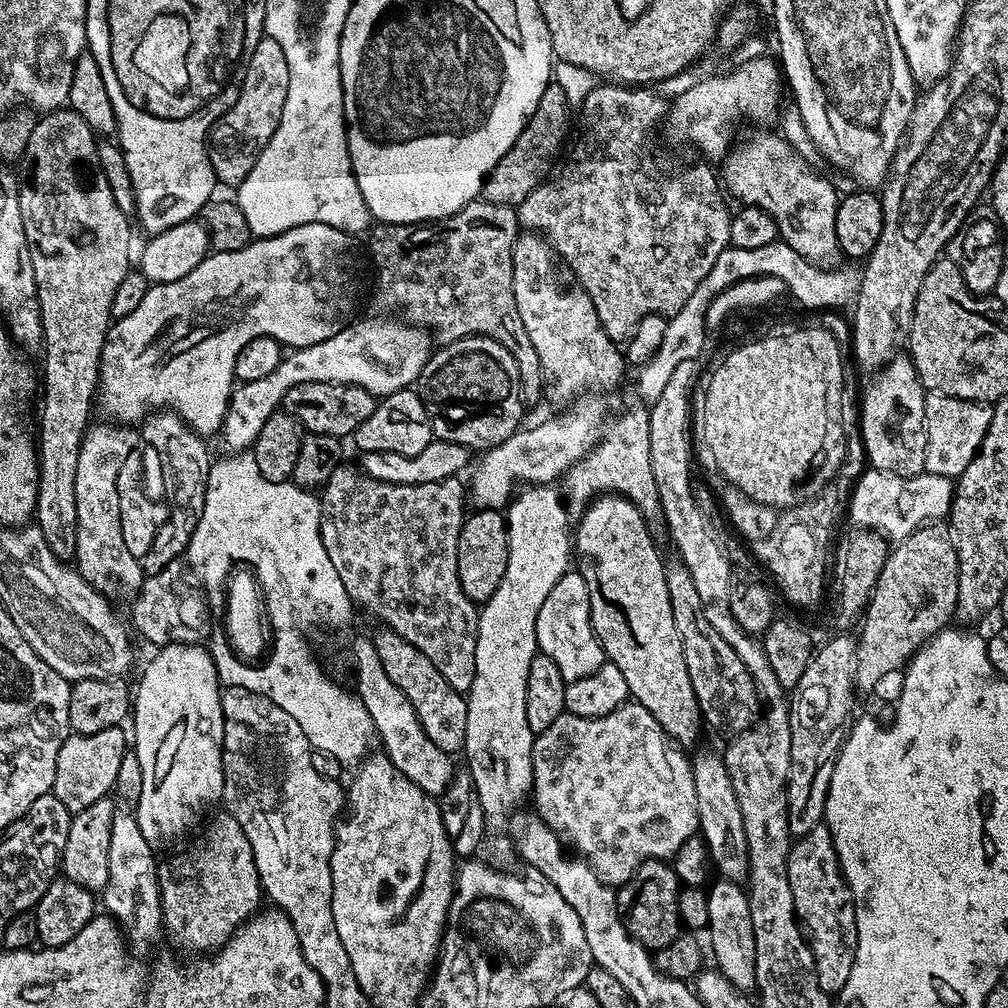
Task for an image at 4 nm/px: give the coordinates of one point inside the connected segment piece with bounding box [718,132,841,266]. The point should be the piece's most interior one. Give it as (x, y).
(764, 172)

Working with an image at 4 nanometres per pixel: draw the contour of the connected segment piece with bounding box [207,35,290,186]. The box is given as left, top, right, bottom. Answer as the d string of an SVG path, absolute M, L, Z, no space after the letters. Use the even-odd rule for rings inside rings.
M263 35L258 46L254 46L254 54L250 54L238 98L230 106L230 110L226 110L216 119L208 132L210 166L221 185L239 186L246 174L254 170L258 154L266 150L266 142L274 138L274 130L278 130L278 122L282 122L286 90L290 90L290 66L286 66L286 54L282 46L274 42L274 38Z

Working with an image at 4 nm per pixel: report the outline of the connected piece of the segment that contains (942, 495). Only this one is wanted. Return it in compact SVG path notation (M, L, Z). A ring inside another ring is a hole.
M871 466L865 467L860 474L860 481L851 489L846 505L846 516L853 520L856 528L867 528L869 532L879 532L889 541L899 542L925 524L949 515L954 484L947 476L925 471L916 476L899 476Z

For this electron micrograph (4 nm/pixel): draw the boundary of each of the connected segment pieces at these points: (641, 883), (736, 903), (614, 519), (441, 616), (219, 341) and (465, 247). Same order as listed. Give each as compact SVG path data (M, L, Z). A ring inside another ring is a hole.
M648 860L642 866L638 866L638 870L626 883L619 885L616 894L616 905L620 911L620 916L624 920L626 930L637 942L649 950L655 950L666 946L670 942L674 942L674 938L681 935L682 925L680 915L678 914L678 894L682 885L676 877L675 870L672 869L671 863L663 860Z
M716 878L707 889L706 910L710 913L706 935L715 967L738 991L751 993L756 987L754 974L754 922L750 922L748 893L737 881ZM712 943L712 948L711 944Z
M601 494L579 513L574 524L574 564L586 578L586 590L590 590L590 618L594 634L600 639L607 663L622 670L626 678L629 697L642 705L666 730L671 740L681 746L689 746L700 736L702 717L694 686L690 686L690 674L686 671L686 658L682 658L682 638L678 626L674 626L674 610L670 606L670 594L666 591L666 560L660 557L652 541L649 521L625 496Z
M341 466L330 474L319 498L322 546L326 546L326 554L330 554L330 562L334 562L334 570L338 570L353 605L377 616L383 627L406 638L410 646L418 646L434 662L438 674L454 690L466 694L474 686L474 646L480 613L478 605L466 598L458 578L458 534L466 519L466 484L462 481L460 476L451 476L442 478L442 482L402 486L370 478L356 466Z
M310 222L306 226L294 226L277 236L253 239L240 250L232 250L229 253L213 251L202 262L198 263L198 266L195 266L190 274L183 275L178 281L166 282L165 284L153 283L145 297L142 298L142 302L130 314L117 319L109 327L108 337L102 346L102 356L100 358L99 411L101 408L106 415L113 416L116 419L113 421L116 422L128 422L124 420L140 422L143 421L150 410L169 408L177 416L181 416L184 419L184 423L193 428L198 436L211 438L215 432L217 435L223 427L228 403L232 397L234 358L238 358L238 350L242 350L242 346L246 346L246 342L250 342L259 336L269 336L279 340L281 345L295 350L306 346L314 346L318 342L326 342L326 338L334 338L334 334L338 334L342 329L349 327L350 321L353 319L352 311L356 308L356 300L352 297L351 238L353 239L345 229L326 226L322 222Z
M483 198L472 200L462 210L450 214L444 220L430 220L427 224L381 224L379 222L371 225L368 236L368 256L376 267L376 300L392 312L395 308L404 311L403 319L411 322L425 330L434 337L437 345L443 346L461 340L468 333L473 336L489 336L494 342L502 342L510 354L514 354L514 362L518 362L518 374L520 375L520 393L525 405L532 406L540 400L540 387L545 387L546 377L542 370L542 362L538 362L538 353L534 345L530 343L530 334L526 334L526 326L522 326L522 317L518 314L518 302L514 302L514 270L512 269L512 247L518 235L518 221L516 219L516 208L513 206L502 206Z

